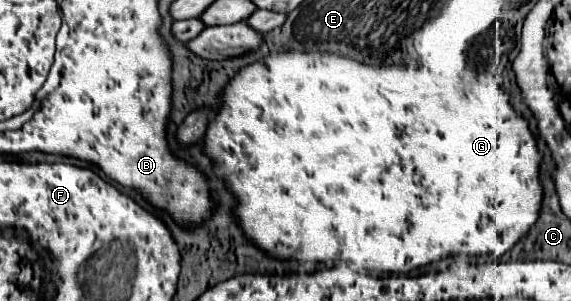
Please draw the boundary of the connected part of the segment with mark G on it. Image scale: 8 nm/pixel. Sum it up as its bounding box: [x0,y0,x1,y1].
[204,53,542,273]

